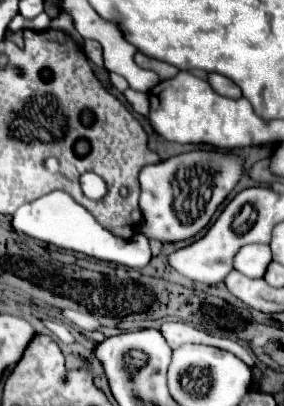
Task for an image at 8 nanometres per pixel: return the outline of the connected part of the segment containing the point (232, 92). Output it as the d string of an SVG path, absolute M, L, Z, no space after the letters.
M208 74L208 84L220 94L220 96L226 96L226 98L240 98L242 92L240 88L226 76L222 74Z

